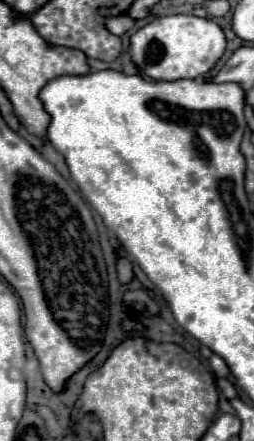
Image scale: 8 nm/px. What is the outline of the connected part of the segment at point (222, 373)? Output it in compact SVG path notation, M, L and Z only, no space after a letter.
M213 354L213 356L209 358L209 364L211 364L213 372L215 372L219 378L227 378L227 376L229 376L229 366L225 364L225 360L223 360L221 356Z

